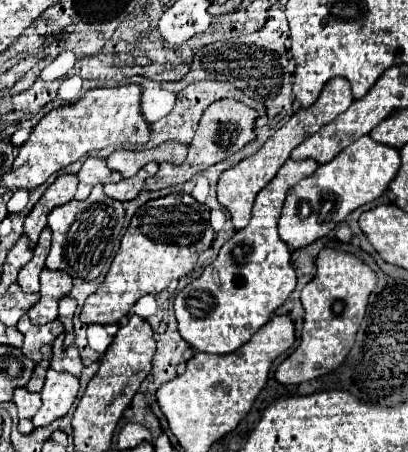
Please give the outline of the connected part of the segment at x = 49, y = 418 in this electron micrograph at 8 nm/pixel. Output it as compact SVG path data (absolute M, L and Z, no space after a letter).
M53 369L47 371L45 385L41 391L43 405L33 417L35 427L45 427L51 425L55 419L63 417L69 407L73 405L79 389L79 379L67 373L57 373Z

